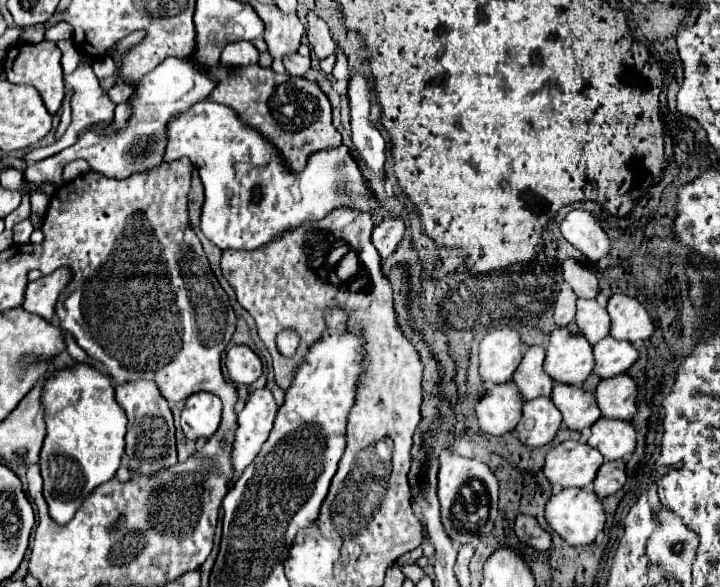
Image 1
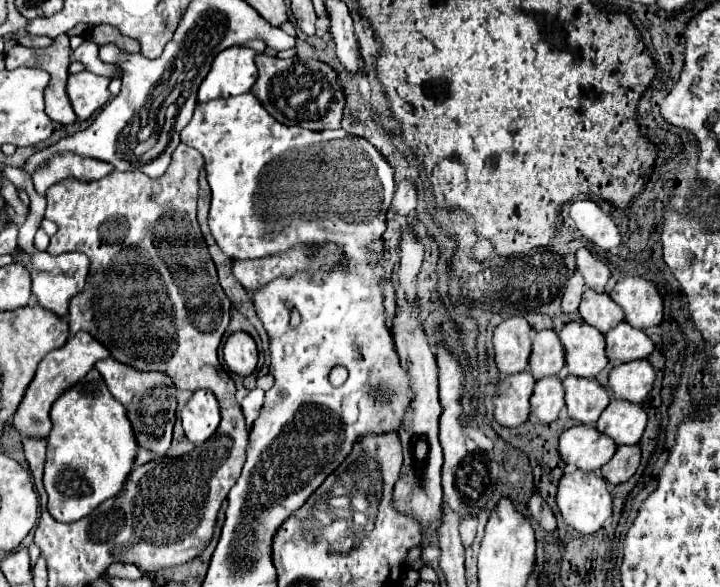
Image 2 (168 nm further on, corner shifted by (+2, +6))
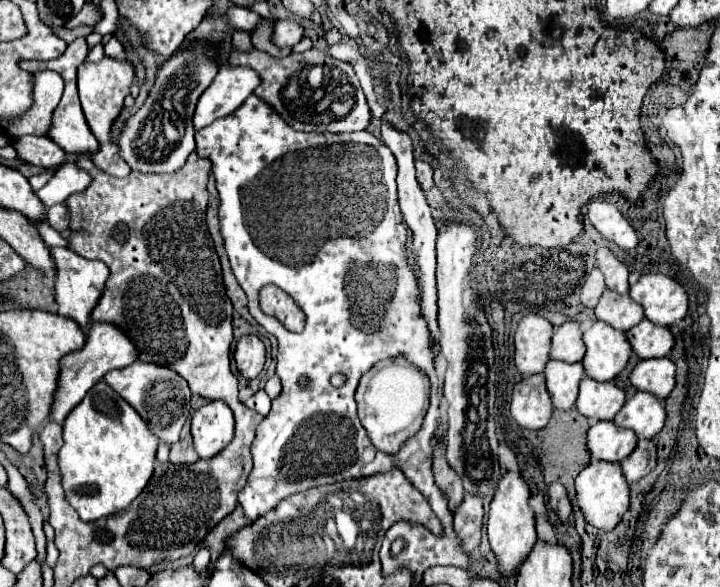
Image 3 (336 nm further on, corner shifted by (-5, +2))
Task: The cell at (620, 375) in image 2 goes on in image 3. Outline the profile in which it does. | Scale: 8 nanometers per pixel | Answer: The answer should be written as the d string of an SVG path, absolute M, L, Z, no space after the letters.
M670 358L640 360L630 374L630 382L638 390L656 394L664 400L676 386L676 364Z

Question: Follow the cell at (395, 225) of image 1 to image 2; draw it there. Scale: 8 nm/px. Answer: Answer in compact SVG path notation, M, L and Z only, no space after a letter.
M405 180L397 186L397 192L393 196L393 202L391 202L391 208L389 208L389 214L393 218L407 218L411 210L415 210L417 206L417 194L415 194L415 186L413 182Z

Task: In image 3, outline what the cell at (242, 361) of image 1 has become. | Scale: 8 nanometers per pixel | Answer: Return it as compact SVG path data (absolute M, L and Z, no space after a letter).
M250 334L250 336L242 336L236 344L234 350L234 360L236 360L236 368L244 378L256 378L262 368L264 368L264 344L260 342L258 336Z

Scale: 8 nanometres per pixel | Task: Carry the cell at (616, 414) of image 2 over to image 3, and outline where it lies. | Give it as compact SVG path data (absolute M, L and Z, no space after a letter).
M636 392L614 418L618 426L634 430L638 438L654 438L662 430L664 420L664 400L648 392Z

